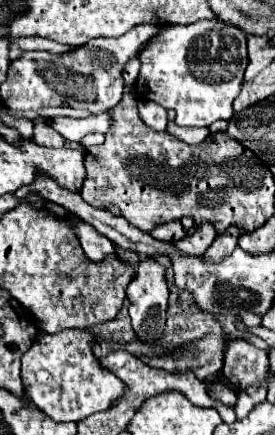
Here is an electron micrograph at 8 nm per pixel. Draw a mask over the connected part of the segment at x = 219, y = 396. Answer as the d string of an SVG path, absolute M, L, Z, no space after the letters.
M219 374L217 376L211 376L205 380L207 384L207 392L211 398L223 402L225 406L235 406L237 404L237 396L239 396L239 388L231 386L225 378L221 378Z

